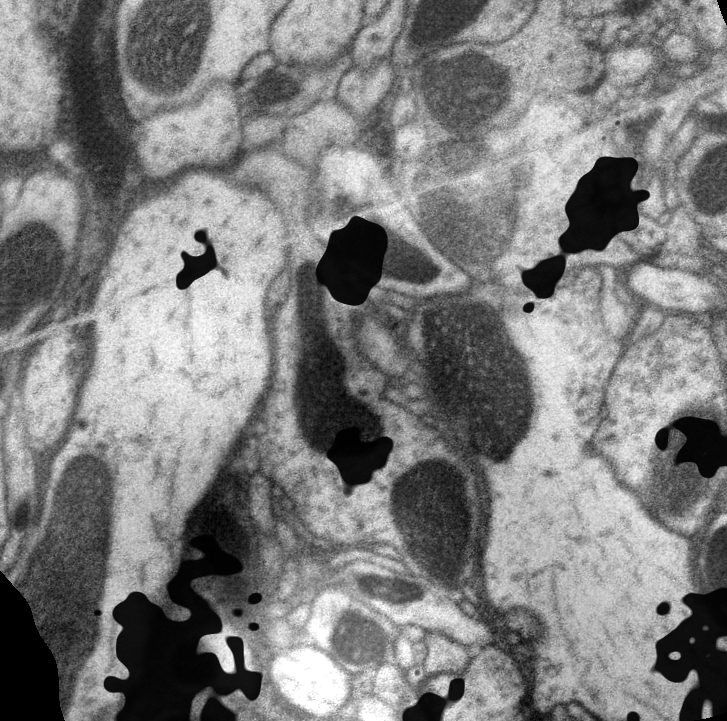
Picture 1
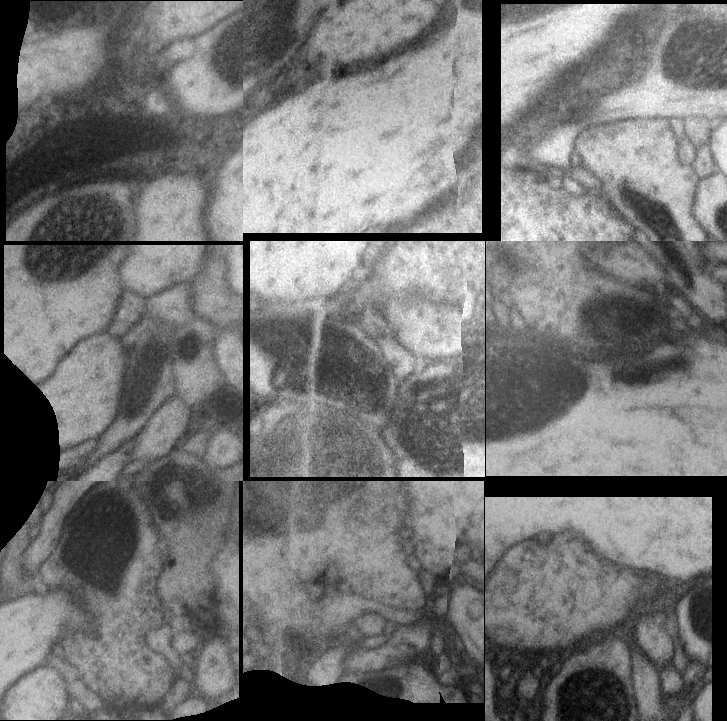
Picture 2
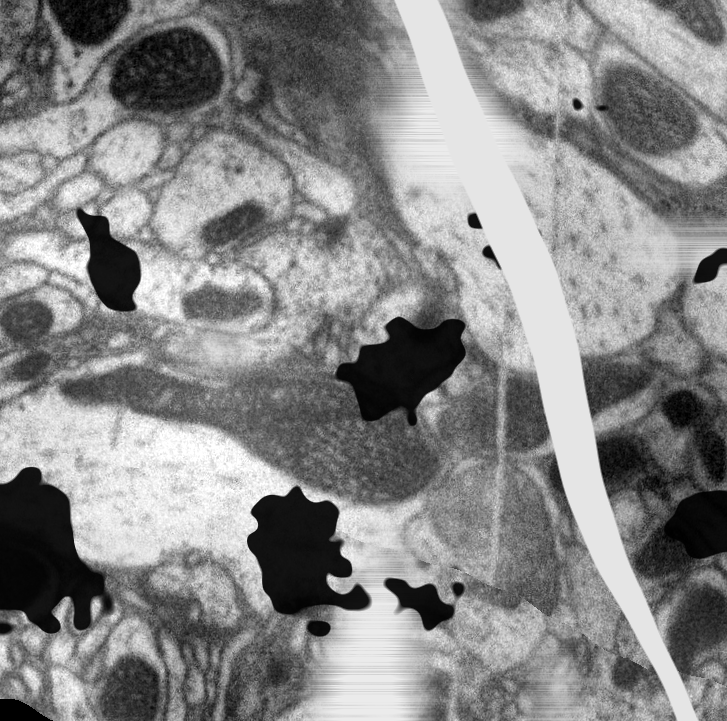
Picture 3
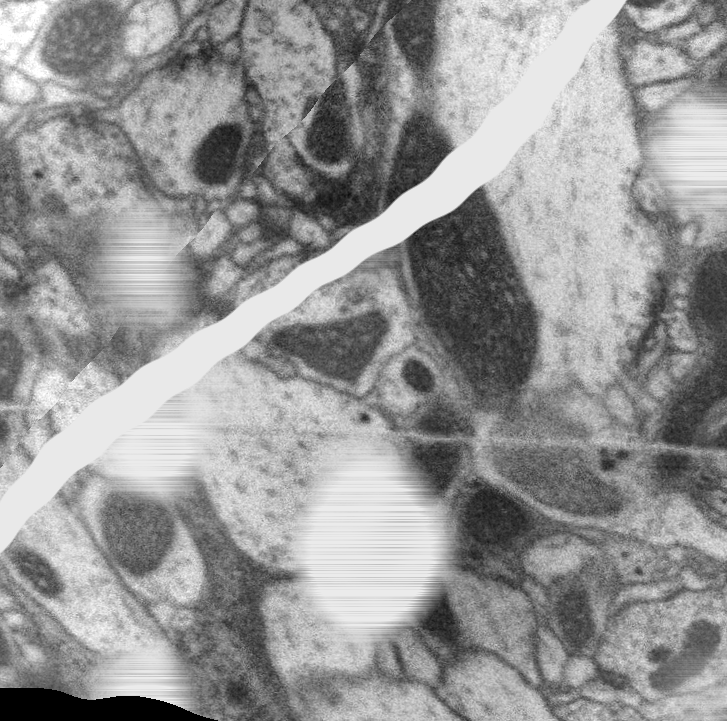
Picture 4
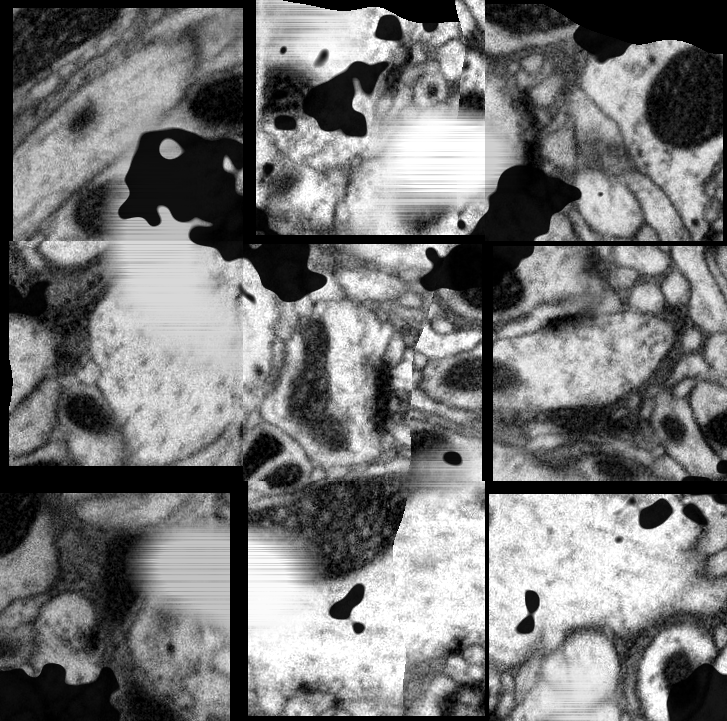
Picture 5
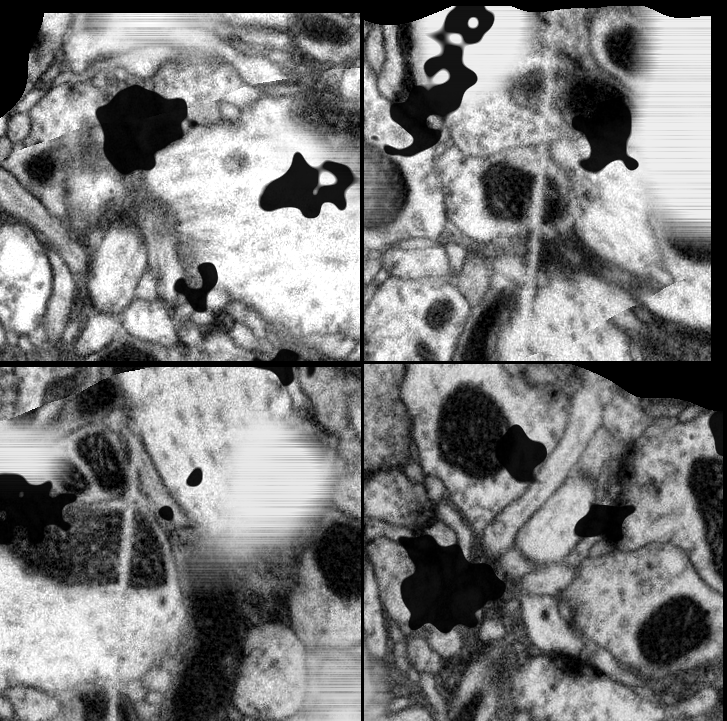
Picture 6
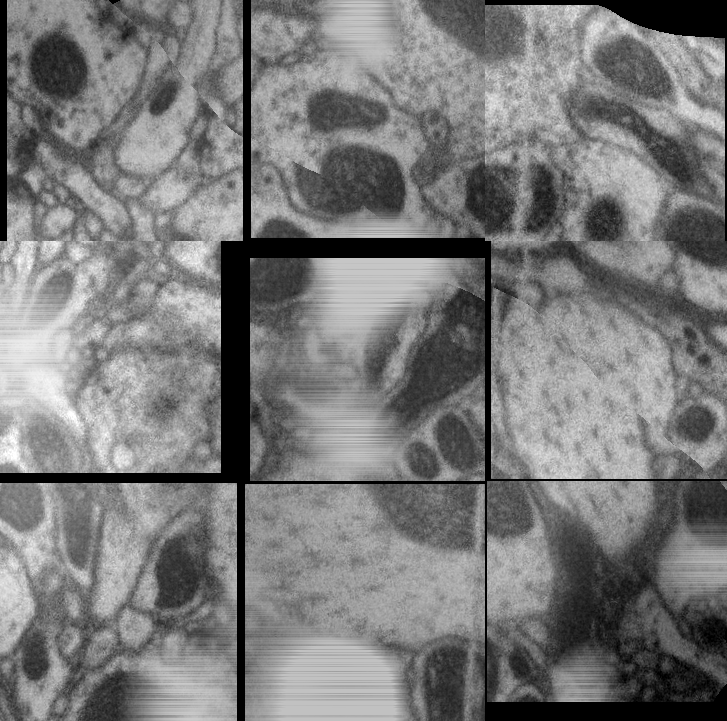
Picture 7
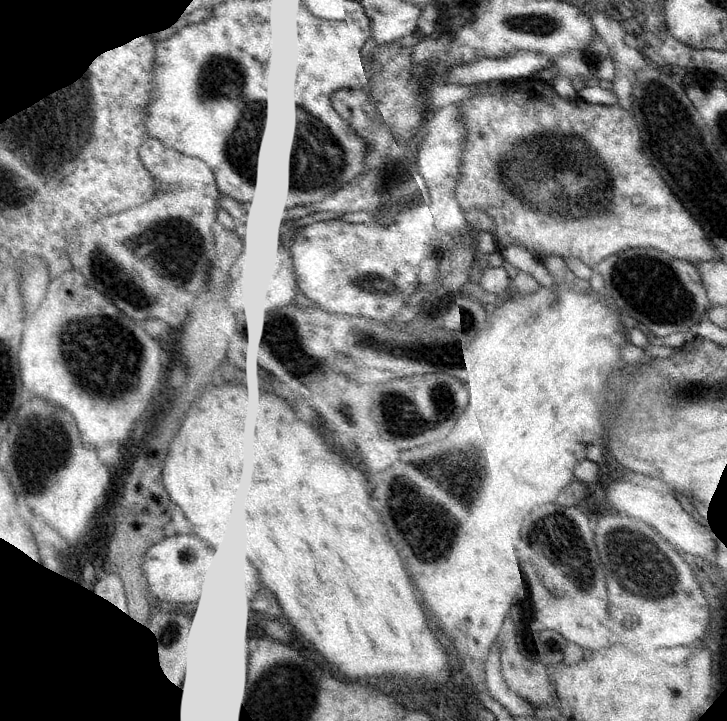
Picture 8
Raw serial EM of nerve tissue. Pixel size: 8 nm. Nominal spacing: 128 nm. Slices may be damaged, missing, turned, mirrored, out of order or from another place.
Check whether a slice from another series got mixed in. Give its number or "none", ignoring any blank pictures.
none

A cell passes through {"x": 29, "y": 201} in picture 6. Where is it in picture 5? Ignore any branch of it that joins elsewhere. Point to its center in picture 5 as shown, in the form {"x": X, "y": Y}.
{"x": 725, "y": 563}

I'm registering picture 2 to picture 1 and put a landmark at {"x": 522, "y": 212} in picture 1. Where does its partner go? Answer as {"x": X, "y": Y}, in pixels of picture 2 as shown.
{"x": 346, "y": 505}

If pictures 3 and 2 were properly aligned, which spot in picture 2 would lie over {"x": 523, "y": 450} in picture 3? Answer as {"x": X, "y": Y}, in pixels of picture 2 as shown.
{"x": 287, "y": 391}

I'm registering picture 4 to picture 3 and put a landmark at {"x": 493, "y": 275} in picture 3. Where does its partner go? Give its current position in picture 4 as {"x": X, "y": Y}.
{"x": 291, "y": 417}

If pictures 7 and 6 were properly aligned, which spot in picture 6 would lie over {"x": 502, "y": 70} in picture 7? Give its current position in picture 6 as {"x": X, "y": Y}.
{"x": 523, "y": 70}

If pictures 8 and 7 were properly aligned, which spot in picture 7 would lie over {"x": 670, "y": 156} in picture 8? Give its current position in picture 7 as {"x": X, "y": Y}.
{"x": 65, "y": 467}

